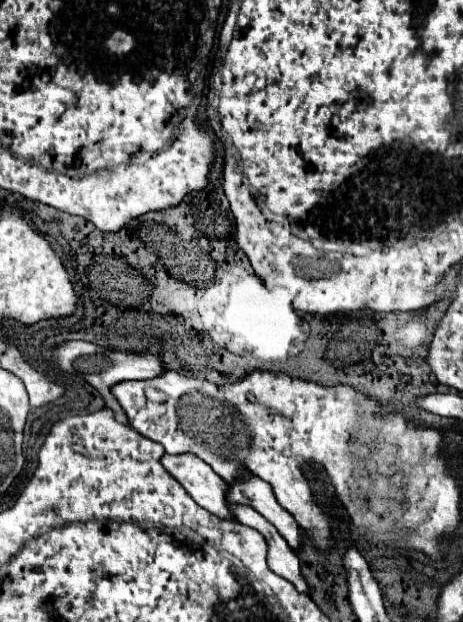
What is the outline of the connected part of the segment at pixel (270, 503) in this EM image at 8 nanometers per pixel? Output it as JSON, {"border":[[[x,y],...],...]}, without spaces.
{"border":[[[244,474],[244,480],[240,478],[240,482],[228,484],[228,502],[252,506],[268,522],[272,522],[276,526],[276,530],[286,538],[286,542],[290,544],[292,550],[298,550],[302,546],[302,538],[300,538],[300,530],[296,526],[296,520],[292,518],[292,514],[288,514],[288,510],[284,510],[276,502],[276,496],[274,496],[272,488],[268,486],[268,482],[264,482],[260,478],[248,478],[248,474]]]}

